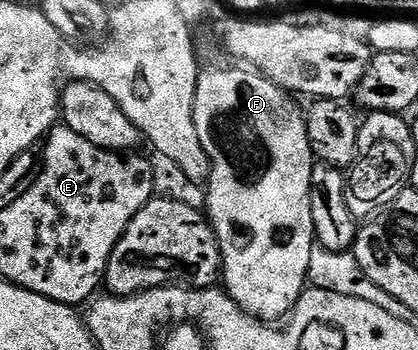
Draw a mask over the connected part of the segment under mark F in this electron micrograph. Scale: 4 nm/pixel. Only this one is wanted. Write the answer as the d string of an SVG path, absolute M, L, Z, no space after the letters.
M240 65L232 66L236 67L207 68L205 66L200 72L200 80L196 82L194 125L198 129L198 141L202 141L202 149L209 151L212 156L212 168L206 184L206 190L208 190L206 214L220 246L223 290L227 291L229 297L239 305L244 314L253 315L255 319L265 321L280 321L291 312L300 300L300 294L309 286L310 253L316 243L314 217L310 213L310 189L312 188L310 177L314 166L314 156L308 136L308 120L302 107L300 111L299 105L296 104L299 102L289 92L283 91L278 85L274 85L274 81L270 81L255 69L245 69Z

